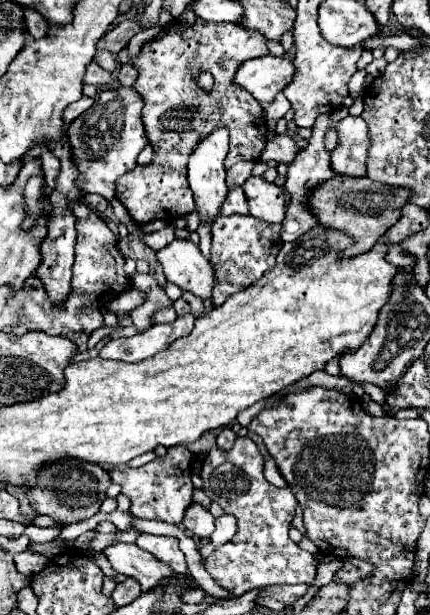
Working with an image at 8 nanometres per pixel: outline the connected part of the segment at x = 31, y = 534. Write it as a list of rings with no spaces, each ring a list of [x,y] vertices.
[[[32,524],[27,526],[24,534],[27,535],[31,542],[46,543],[56,539],[62,530],[62,527],[63,526],[61,525],[60,528],[59,525],[58,527],[41,528]]]

